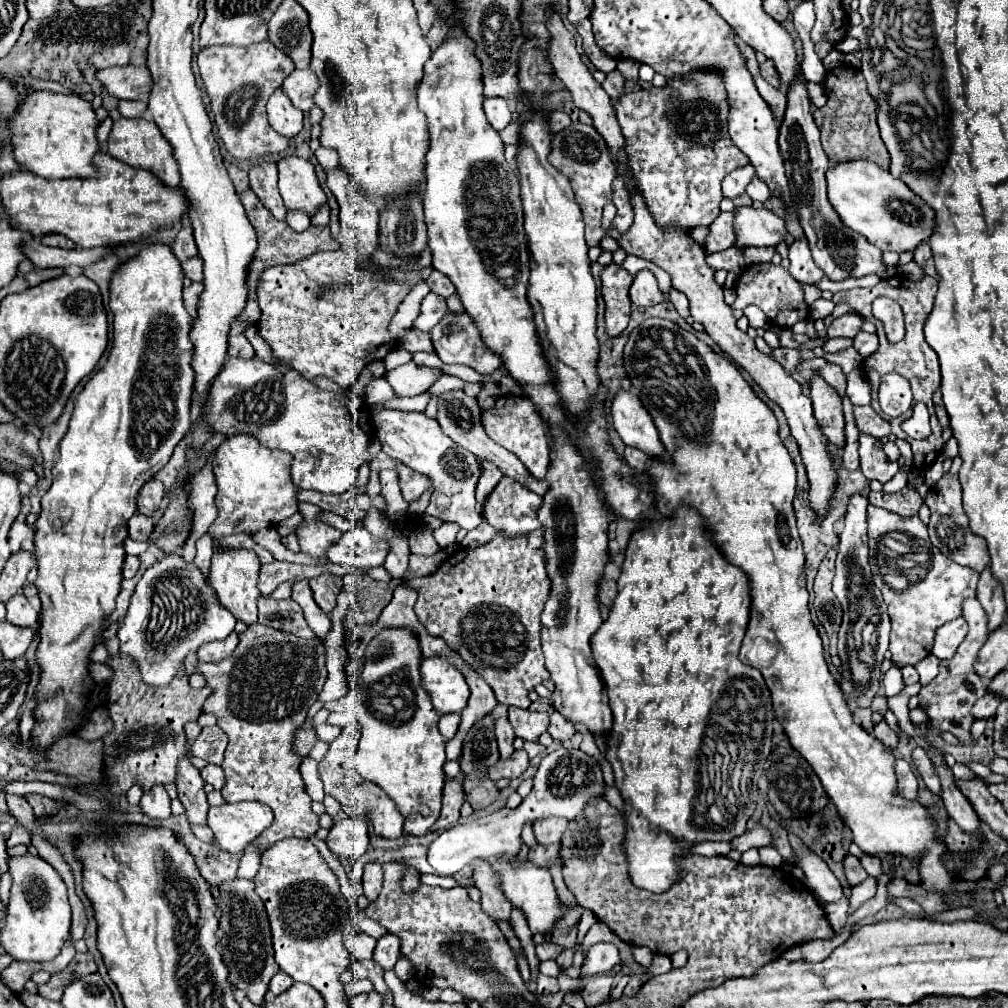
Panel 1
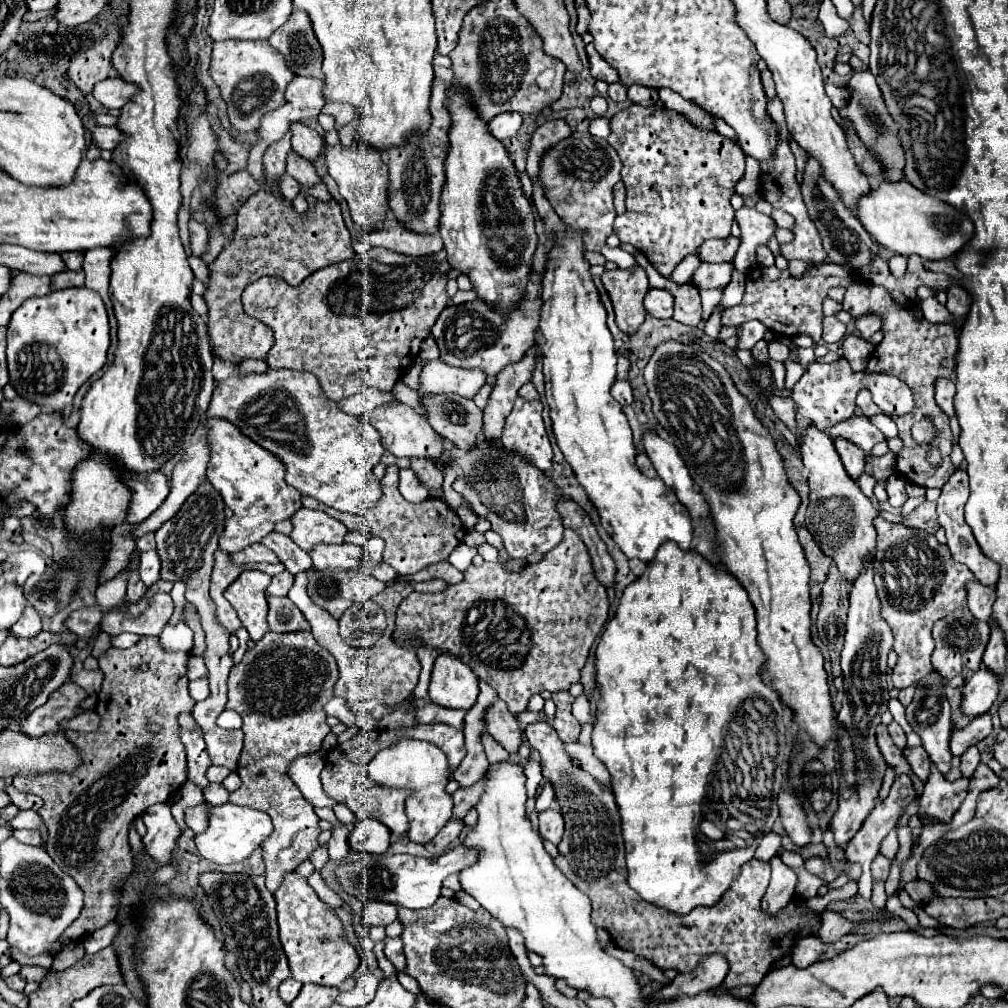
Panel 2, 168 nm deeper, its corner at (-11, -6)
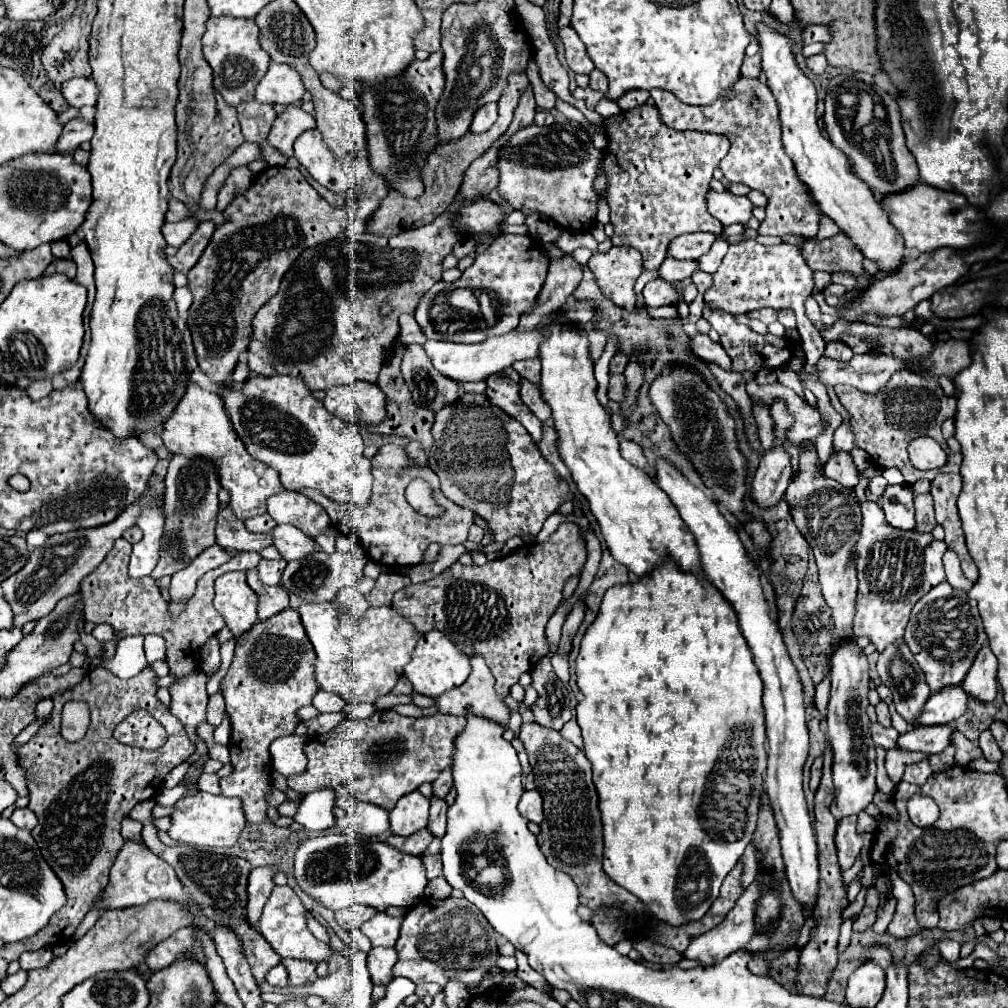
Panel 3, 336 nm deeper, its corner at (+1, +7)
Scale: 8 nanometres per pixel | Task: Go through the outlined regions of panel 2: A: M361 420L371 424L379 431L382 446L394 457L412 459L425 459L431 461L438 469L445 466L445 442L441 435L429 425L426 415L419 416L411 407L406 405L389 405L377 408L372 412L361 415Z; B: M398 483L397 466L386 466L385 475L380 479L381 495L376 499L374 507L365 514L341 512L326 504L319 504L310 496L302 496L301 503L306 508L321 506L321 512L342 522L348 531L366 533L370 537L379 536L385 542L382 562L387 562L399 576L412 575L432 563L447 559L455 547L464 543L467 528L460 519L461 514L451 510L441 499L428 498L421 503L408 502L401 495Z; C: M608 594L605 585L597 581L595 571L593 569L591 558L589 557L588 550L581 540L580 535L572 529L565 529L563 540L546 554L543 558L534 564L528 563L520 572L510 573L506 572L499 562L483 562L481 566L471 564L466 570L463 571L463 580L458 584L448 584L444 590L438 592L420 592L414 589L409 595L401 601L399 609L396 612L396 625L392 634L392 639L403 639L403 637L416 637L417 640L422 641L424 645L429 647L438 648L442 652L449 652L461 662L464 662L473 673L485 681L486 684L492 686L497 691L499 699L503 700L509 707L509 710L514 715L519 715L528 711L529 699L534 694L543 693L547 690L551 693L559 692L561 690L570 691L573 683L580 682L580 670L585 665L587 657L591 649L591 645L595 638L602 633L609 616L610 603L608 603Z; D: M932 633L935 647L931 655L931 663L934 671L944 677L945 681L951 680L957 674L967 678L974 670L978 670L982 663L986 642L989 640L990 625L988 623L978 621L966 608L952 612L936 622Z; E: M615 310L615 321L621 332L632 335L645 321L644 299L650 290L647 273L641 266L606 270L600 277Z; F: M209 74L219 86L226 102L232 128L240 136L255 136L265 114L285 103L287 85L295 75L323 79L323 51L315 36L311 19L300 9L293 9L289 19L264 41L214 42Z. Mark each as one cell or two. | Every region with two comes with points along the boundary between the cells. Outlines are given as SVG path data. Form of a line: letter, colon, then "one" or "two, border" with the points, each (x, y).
A: one
B: one
C: one
D: one
E: one
F: two, border (267, 41), (283, 56), (286, 65), (295, 74)

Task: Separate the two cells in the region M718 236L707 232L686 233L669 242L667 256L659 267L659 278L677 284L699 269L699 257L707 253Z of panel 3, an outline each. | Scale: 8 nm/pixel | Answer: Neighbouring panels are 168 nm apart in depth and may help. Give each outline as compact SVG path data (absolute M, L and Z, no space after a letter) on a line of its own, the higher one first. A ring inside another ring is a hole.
M707 232L679 235L669 242L667 256L678 260L699 260L701 255L711 249L717 238L718 236Z
M668 257L663 260L663 264L659 267L659 278L668 283L677 284L680 281L687 280L694 275L699 269L698 260L678 260Z

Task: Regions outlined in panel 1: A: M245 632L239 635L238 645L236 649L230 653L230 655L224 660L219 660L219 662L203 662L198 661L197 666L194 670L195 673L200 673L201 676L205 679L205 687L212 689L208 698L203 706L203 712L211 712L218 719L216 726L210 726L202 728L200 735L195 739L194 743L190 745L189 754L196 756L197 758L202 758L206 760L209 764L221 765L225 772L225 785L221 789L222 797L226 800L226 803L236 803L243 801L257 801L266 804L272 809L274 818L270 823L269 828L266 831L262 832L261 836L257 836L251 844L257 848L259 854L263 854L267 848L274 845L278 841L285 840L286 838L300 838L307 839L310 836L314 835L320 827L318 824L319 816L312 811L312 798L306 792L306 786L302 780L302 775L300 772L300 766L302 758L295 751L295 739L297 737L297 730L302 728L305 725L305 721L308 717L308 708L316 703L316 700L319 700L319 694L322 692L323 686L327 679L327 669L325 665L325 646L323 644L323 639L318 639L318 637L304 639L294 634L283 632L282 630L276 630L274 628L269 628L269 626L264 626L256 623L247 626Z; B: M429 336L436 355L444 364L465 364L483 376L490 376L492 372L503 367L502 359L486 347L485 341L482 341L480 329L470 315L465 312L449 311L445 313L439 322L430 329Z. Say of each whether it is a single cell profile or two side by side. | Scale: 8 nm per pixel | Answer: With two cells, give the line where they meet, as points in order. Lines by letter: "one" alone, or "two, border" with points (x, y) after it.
A: two, border (216, 725), (227, 735), (228, 741), (220, 762), (221, 764)
B: one

